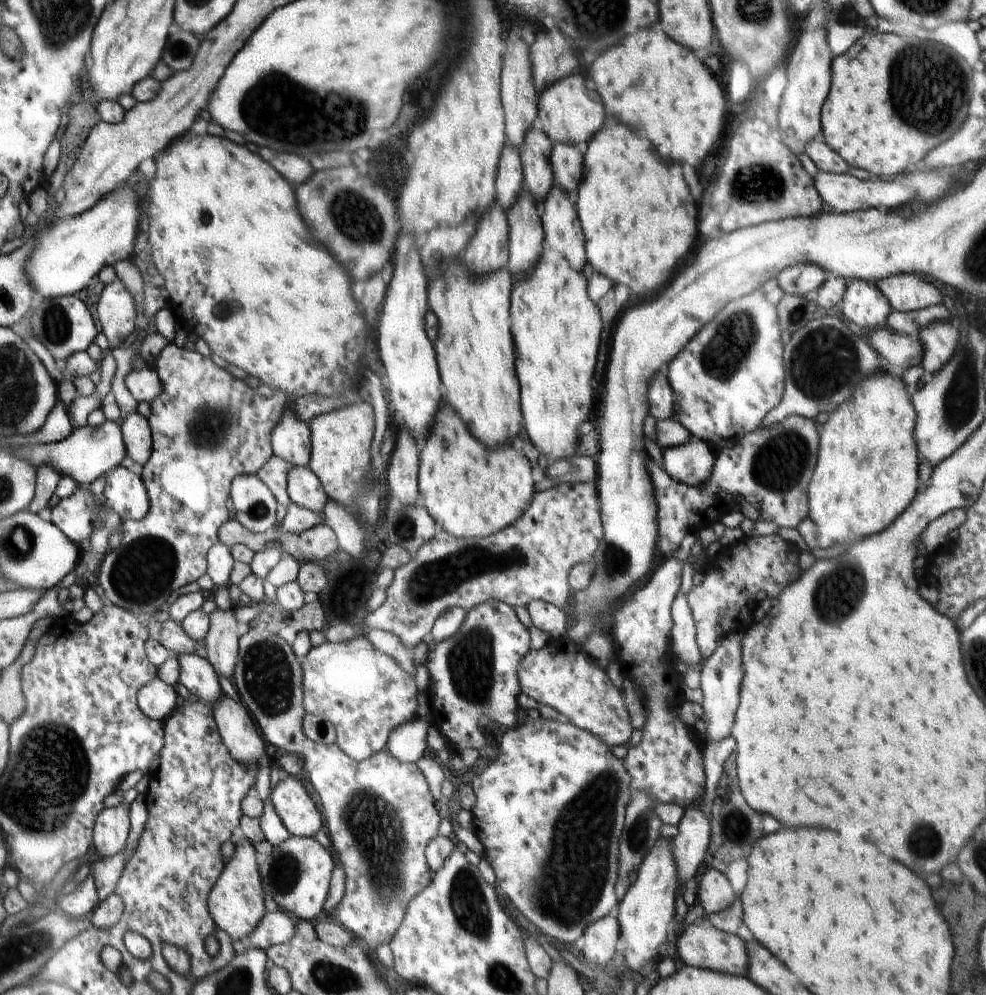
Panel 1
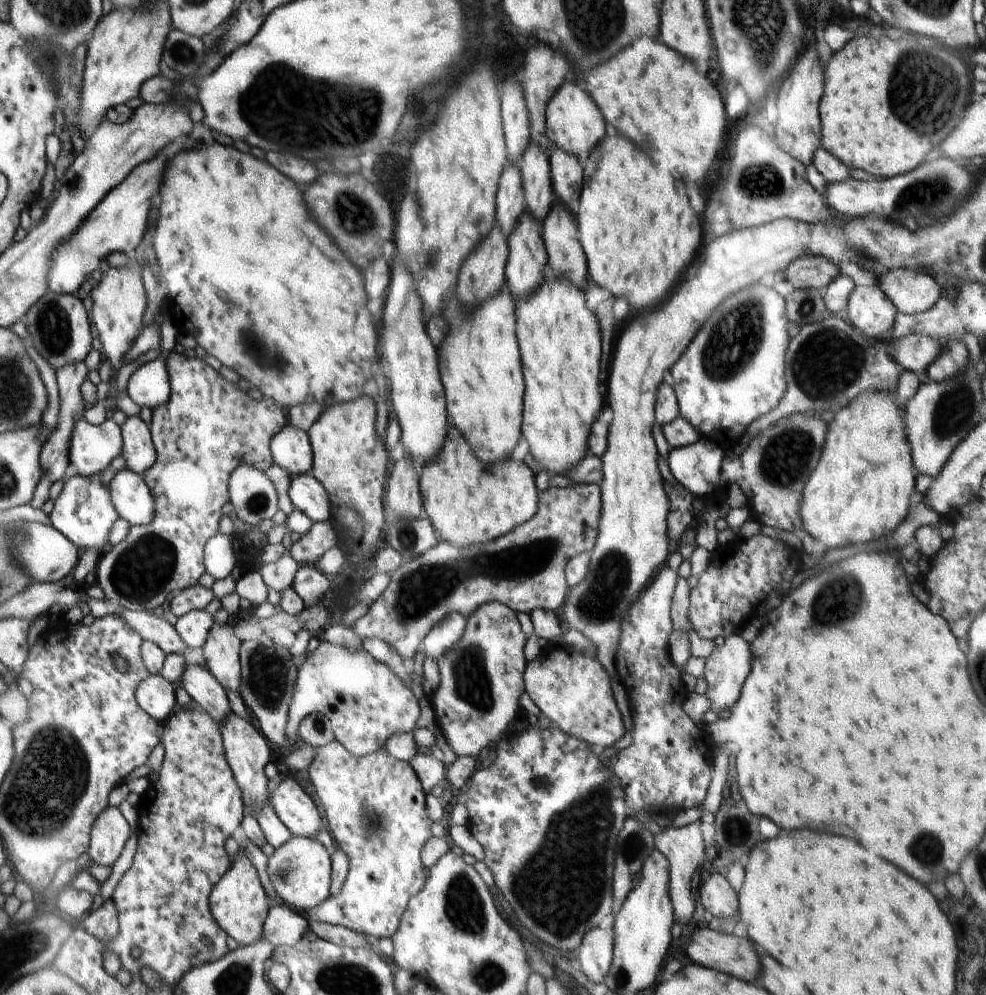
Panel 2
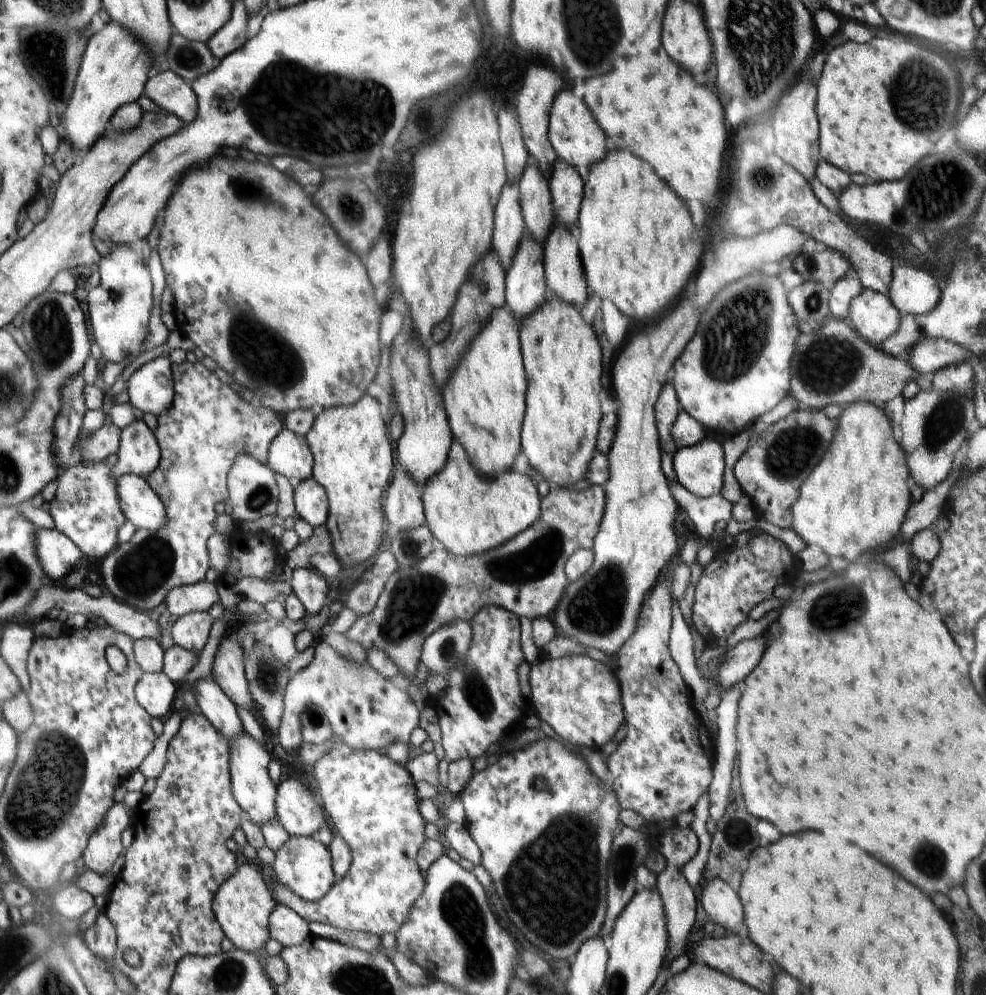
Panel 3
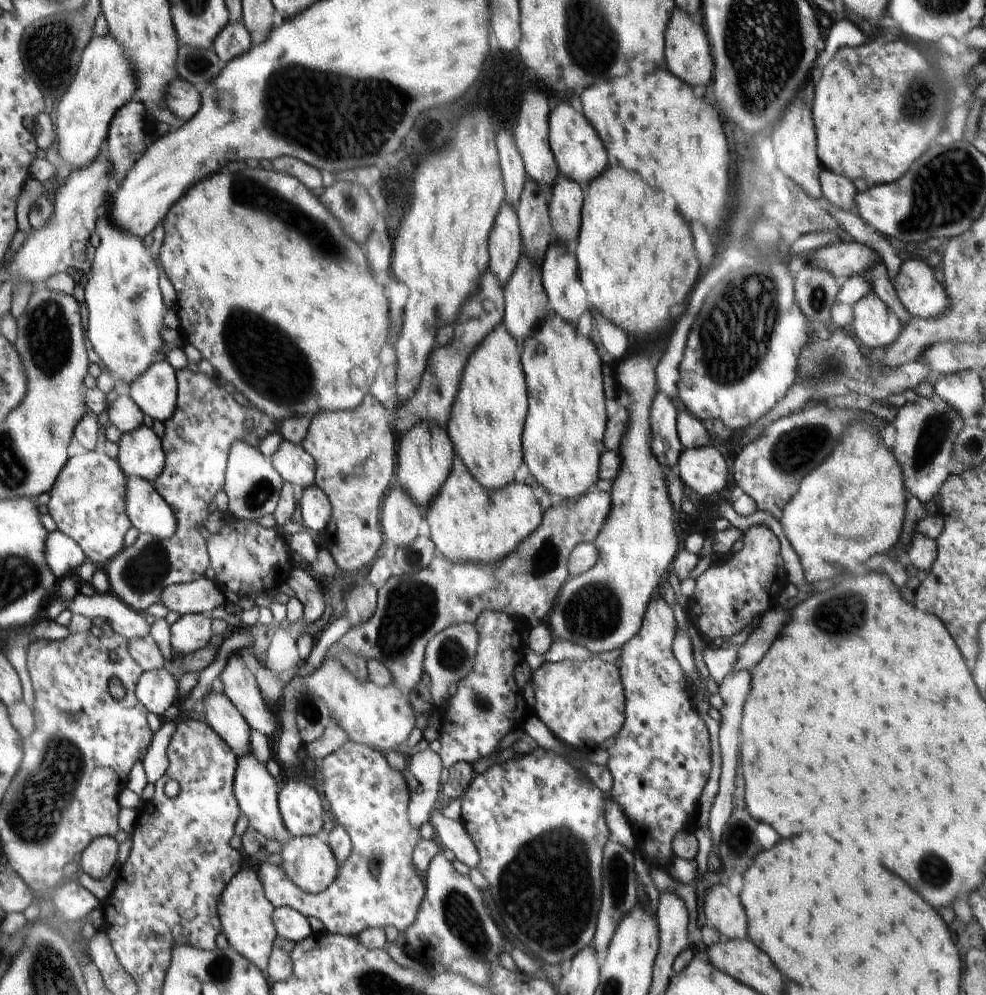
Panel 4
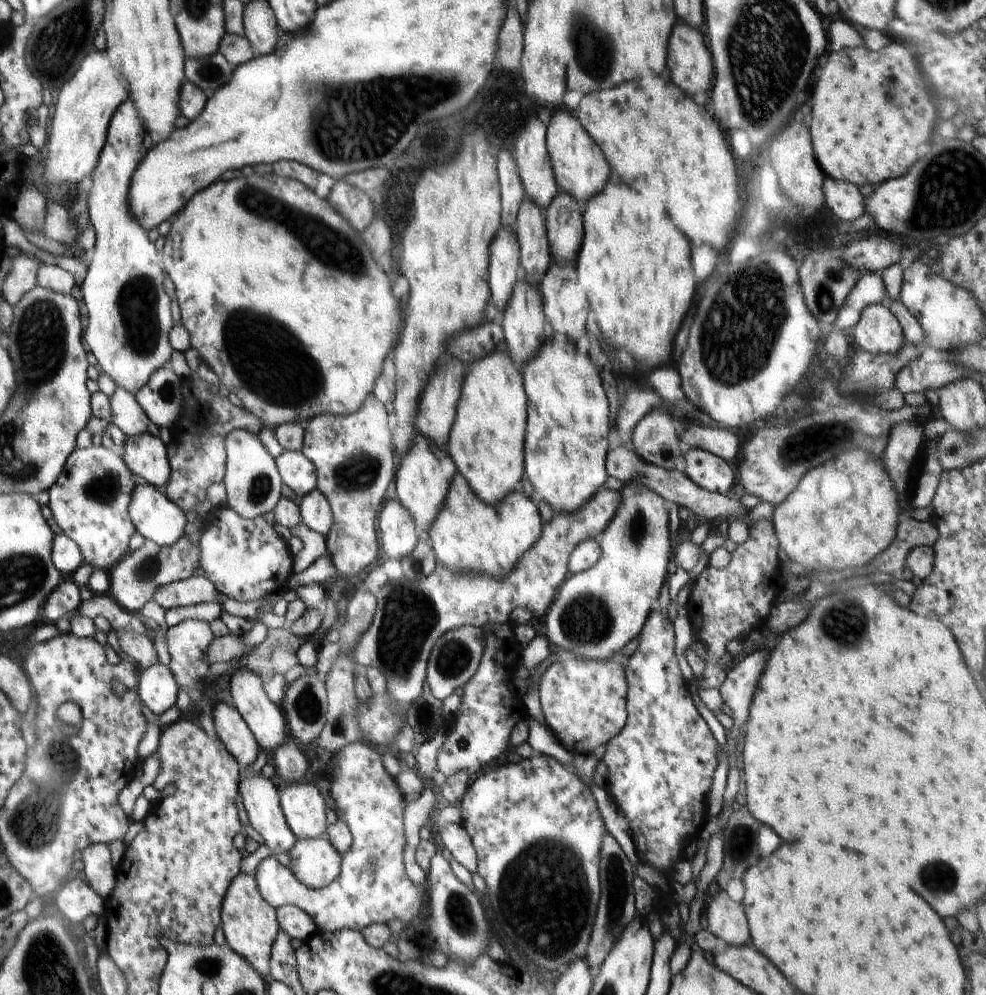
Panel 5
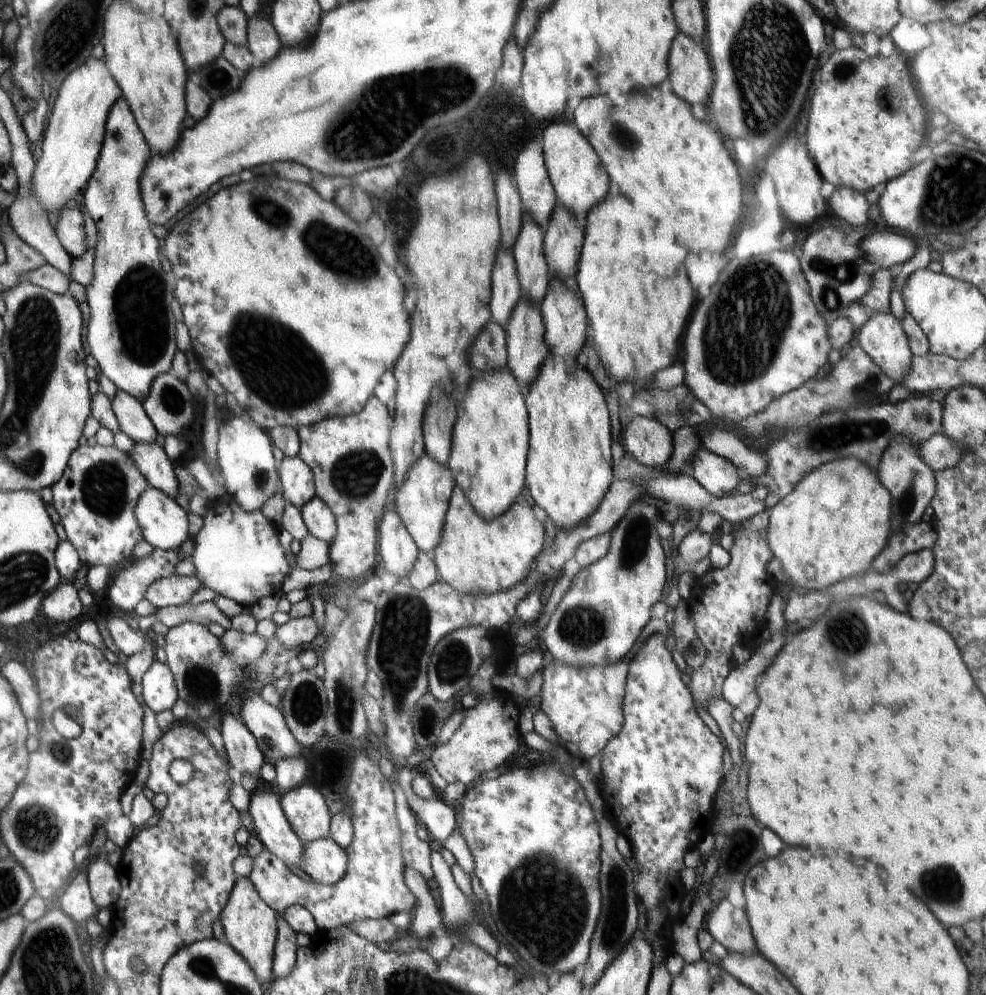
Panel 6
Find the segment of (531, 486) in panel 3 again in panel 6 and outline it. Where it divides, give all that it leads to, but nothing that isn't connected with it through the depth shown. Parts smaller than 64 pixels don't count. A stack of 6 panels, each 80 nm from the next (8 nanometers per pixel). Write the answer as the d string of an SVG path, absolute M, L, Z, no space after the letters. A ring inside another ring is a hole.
M455 486L439 543L430 554L439 578L454 587L458 594L489 595L511 589L523 581L547 540L543 524L534 515L533 506L522 498L517 498L502 515L483 520L461 488Z

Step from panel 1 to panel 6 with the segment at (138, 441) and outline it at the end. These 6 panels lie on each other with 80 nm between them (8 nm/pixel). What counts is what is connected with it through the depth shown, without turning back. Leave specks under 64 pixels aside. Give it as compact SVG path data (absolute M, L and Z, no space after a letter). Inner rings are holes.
M156 441L149 443L134 442L130 449L131 459L138 470L154 488L173 499L178 494L178 483L175 470L163 447Z

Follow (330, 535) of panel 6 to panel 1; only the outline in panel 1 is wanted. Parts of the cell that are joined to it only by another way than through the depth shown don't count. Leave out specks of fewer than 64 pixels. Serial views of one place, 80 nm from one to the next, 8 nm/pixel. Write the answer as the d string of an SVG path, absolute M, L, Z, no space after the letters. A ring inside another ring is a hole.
M308 465L289 467L287 491L291 502L316 512L328 512L332 505L320 479Z

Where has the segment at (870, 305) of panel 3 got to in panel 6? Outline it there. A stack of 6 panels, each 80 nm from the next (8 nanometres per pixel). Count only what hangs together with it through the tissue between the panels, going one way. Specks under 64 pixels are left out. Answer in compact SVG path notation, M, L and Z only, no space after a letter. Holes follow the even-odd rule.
M874 311L858 329L858 344L889 379L903 384L913 354L900 320L891 311Z

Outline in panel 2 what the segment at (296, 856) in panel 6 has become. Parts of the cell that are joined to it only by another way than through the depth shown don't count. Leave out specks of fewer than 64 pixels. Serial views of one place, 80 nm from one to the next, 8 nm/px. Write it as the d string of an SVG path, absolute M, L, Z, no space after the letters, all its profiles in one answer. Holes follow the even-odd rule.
M233 711L232 714L228 714L224 718L224 722L219 728L222 730L223 744L226 746L228 765L231 766L240 790L244 792L245 802L253 805L254 811L252 814L255 810L260 814L260 810L264 808L266 798L271 796L268 792L268 778L264 772L266 765L270 762L270 744L266 743L265 737L258 730L255 723L240 718Z

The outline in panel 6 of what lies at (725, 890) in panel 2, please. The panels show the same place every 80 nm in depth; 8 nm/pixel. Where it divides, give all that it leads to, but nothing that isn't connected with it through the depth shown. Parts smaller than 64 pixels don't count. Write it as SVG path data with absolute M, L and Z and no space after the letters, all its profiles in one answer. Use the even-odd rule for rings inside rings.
M727 897L709 910L707 931L725 948L726 953L754 953L757 950L746 914L732 906Z

